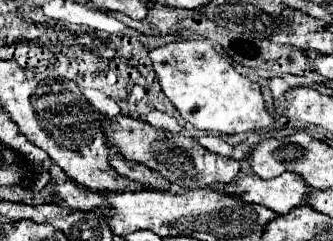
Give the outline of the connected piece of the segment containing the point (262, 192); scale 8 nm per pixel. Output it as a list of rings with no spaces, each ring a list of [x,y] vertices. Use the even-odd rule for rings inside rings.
[[[284,172],[272,180],[264,180],[260,176],[246,176],[238,178],[224,186],[228,194],[240,194],[242,200],[268,206],[278,214],[288,214],[292,208],[302,204],[306,196],[312,192],[298,174]]]

